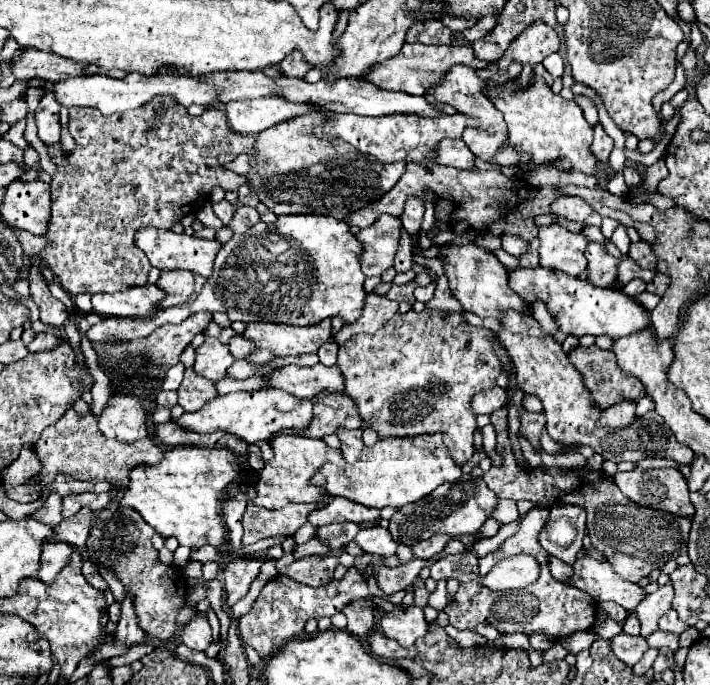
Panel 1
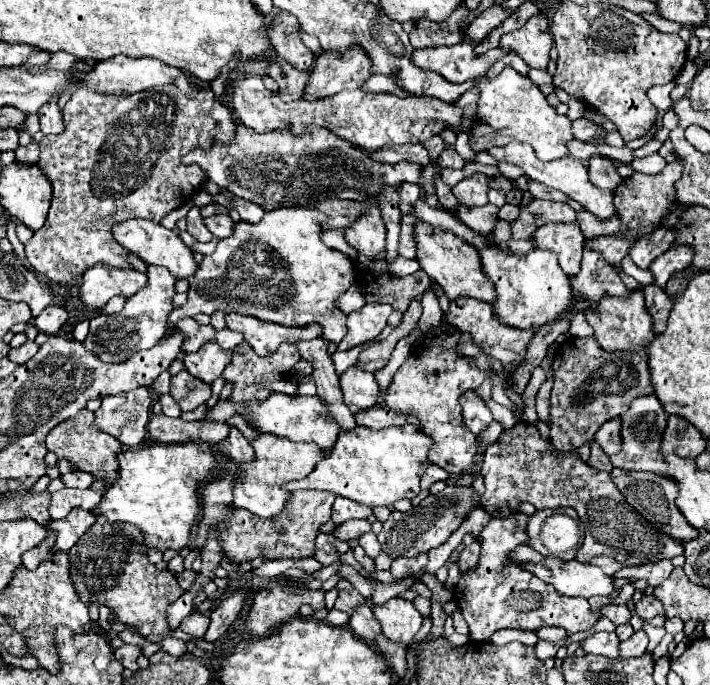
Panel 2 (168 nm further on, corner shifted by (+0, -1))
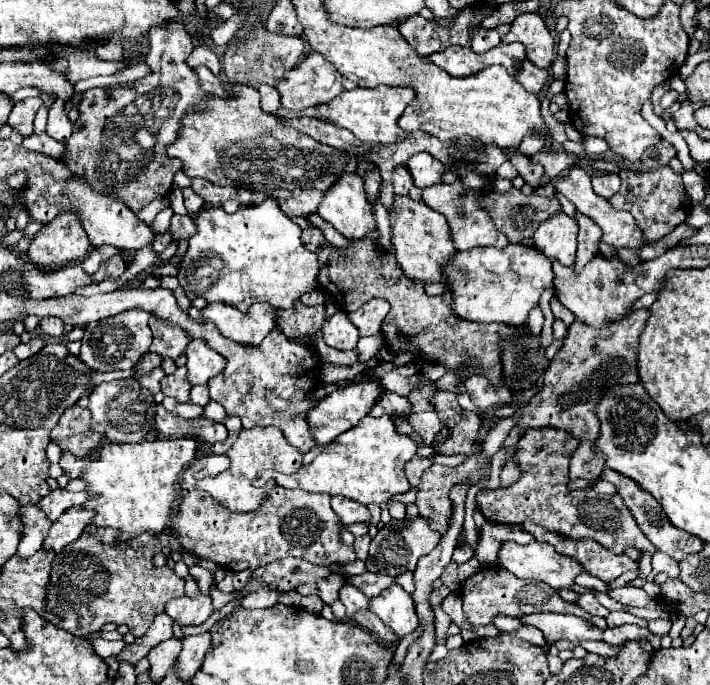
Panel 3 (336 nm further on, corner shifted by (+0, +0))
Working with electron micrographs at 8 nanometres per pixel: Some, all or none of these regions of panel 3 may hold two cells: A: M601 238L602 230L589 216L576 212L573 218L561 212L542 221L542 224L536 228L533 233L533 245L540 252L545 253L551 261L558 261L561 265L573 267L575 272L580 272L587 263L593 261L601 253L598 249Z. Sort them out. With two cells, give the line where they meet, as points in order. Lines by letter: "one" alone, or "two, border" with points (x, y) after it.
A: two, border (575, 217), (578, 232), (576, 235), (576, 252), (574, 254), (573, 266)

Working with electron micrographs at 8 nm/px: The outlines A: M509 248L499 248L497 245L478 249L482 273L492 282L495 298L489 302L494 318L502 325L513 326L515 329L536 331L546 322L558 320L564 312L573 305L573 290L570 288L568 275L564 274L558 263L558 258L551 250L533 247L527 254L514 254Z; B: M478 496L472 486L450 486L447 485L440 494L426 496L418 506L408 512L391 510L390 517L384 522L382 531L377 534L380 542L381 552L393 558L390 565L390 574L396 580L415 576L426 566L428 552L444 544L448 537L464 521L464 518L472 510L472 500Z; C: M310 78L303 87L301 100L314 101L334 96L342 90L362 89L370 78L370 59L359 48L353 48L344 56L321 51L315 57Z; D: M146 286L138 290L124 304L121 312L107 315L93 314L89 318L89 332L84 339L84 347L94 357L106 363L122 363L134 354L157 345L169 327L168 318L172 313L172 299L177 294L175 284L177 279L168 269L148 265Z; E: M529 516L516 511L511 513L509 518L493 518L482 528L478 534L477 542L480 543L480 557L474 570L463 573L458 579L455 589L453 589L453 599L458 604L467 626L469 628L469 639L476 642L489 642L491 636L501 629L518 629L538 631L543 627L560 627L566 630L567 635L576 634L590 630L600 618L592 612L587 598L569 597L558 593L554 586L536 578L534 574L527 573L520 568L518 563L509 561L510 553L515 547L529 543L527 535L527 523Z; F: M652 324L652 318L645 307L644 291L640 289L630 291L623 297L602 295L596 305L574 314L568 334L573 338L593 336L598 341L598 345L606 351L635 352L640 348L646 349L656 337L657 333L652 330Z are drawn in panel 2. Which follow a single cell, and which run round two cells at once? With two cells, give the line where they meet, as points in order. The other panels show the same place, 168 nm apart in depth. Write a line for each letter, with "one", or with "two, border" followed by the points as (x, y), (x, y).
A: one
B: two, border (427, 553), (422, 552), (413, 557), (400, 556), (393, 559)
C: one
D: one
E: one
F: two, border (584, 311), (585, 321), (593, 329), (593, 336)

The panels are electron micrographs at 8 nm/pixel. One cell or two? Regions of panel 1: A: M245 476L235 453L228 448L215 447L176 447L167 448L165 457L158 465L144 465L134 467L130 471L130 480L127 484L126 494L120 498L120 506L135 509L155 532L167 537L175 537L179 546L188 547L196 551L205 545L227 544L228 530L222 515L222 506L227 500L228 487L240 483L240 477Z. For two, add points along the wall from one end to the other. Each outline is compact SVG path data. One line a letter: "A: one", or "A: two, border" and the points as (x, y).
A: one

